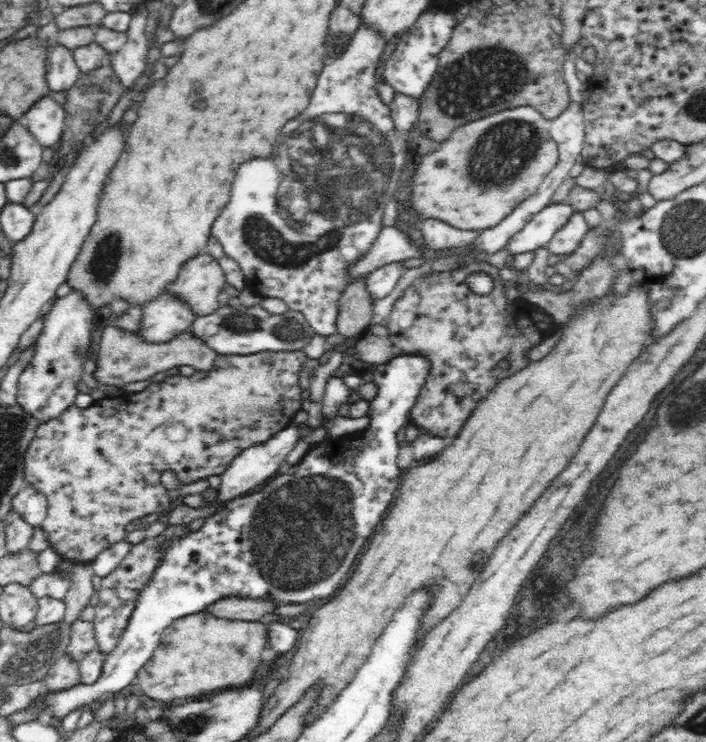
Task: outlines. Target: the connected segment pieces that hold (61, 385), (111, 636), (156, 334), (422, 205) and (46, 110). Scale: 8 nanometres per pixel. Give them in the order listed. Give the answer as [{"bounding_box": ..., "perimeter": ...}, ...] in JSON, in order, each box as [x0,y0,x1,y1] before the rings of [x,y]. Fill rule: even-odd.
[{"bounding_box":[17,290,94,422],"perimeter":[[[71,290],[66,296],[59,297],[52,309],[45,315],[44,328],[35,343],[35,353],[30,364],[20,373],[17,404],[30,412],[40,422],[56,419],[68,406],[74,405],[78,394],[76,382],[82,378],[82,362],[90,358],[94,328],[94,314],[90,303]]]},{"bounding_box":[92,526,187,655],"perimeter":[[[182,526],[178,528],[170,528],[158,538],[147,538],[135,544],[129,553],[123,558],[123,561],[117,569],[114,569],[110,576],[106,576],[102,580],[102,589],[96,592],[98,596],[97,603],[92,606],[95,611],[93,619],[94,637],[96,637],[96,645],[100,652],[107,655],[112,652],[118,640],[121,638],[122,632],[125,631],[126,625],[129,623],[130,616],[136,606],[138,596],[141,591],[153,579],[153,574],[157,570],[157,566],[162,558],[162,552],[158,552],[160,542],[168,542],[166,538],[180,538],[187,534]]]},{"bounding_box":[136,294,197,343],"perimeter":[[[160,294],[141,309],[140,328],[136,335],[143,341],[154,343],[167,342],[179,333],[191,330],[197,317],[186,303],[166,294]]]},{"bounding_box":[408,105,558,231],"perimeter":[[[520,105],[518,108],[507,109],[504,112],[498,112],[480,120],[470,121],[468,124],[463,124],[455,128],[450,136],[442,141],[440,146],[432,152],[422,157],[420,164],[414,172],[412,182],[408,184],[408,198],[412,200],[412,208],[420,214],[421,220],[436,219],[442,221],[458,230],[462,231],[483,231],[487,228],[500,224],[504,217],[514,212],[514,209],[526,200],[532,193],[537,191],[539,184],[545,179],[545,176],[556,166],[558,162],[558,149],[556,142],[549,133],[549,120],[542,116],[540,110],[535,109],[532,105]]]},{"bounding_box":[26,94,67,149],"perimeter":[[[47,94],[26,112],[27,129],[45,149],[52,149],[66,131],[67,113],[62,105]]]}]

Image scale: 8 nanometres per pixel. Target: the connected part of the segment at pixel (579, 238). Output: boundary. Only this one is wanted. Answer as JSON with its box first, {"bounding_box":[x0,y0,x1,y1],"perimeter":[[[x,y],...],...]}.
{"bounding_box":[548,211,589,255],"perimeter":[[[576,211],[567,220],[556,234],[553,234],[552,241],[548,242],[548,251],[554,255],[570,255],[583,242],[583,237],[589,232],[588,224],[580,211]]]}

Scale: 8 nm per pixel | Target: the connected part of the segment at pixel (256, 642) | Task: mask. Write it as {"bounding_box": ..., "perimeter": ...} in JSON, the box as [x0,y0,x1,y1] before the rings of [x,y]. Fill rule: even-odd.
{"bounding_box":[137,611,268,701],"perimeter":[[[200,611],[196,614],[183,616],[162,632],[161,643],[150,657],[150,660],[137,672],[139,688],[154,700],[178,701],[210,694],[222,688],[238,688],[250,682],[262,662],[262,650],[268,642],[268,626],[260,621],[228,620],[212,616],[210,613]]]}

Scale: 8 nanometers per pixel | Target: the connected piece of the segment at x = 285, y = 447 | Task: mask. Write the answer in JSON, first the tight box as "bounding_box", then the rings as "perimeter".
{"bounding_box":[203,425,298,509],"perimeter":[[[290,425],[288,428],[284,430],[280,430],[277,432],[270,440],[261,442],[259,445],[255,445],[251,448],[246,448],[240,456],[236,456],[234,458],[234,462],[226,468],[226,471],[220,476],[221,482],[217,488],[216,496],[211,503],[203,505],[206,506],[219,506],[220,509],[225,509],[232,499],[236,497],[242,497],[246,494],[250,494],[257,488],[260,488],[262,485],[266,484],[270,479],[274,478],[279,474],[279,466],[280,464],[286,463],[286,457],[290,454],[290,451],[294,448],[296,442],[298,442],[298,428],[295,425]]]}

